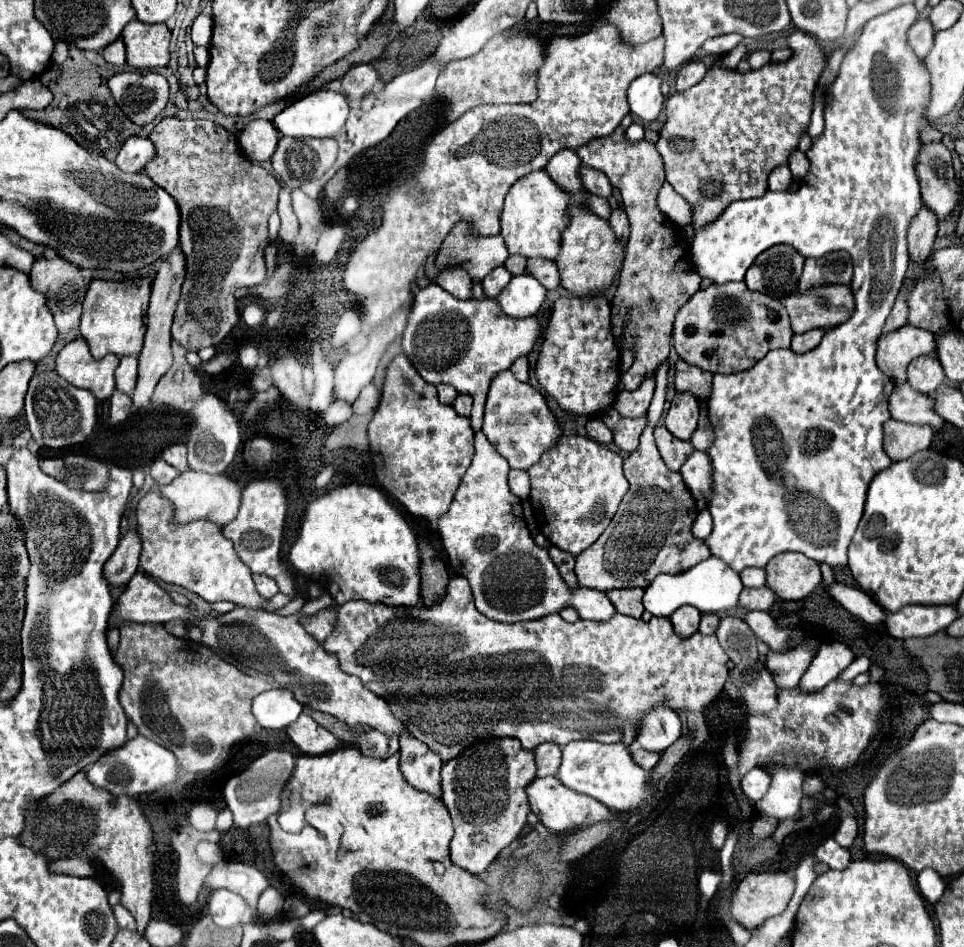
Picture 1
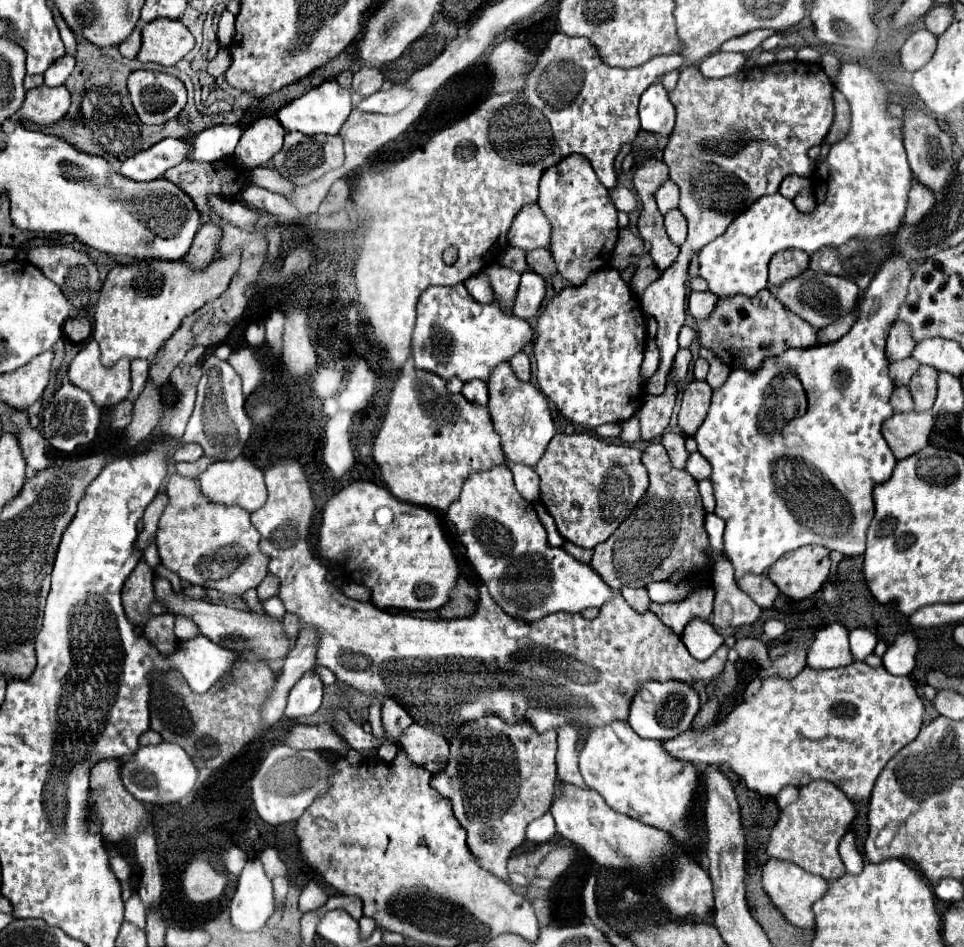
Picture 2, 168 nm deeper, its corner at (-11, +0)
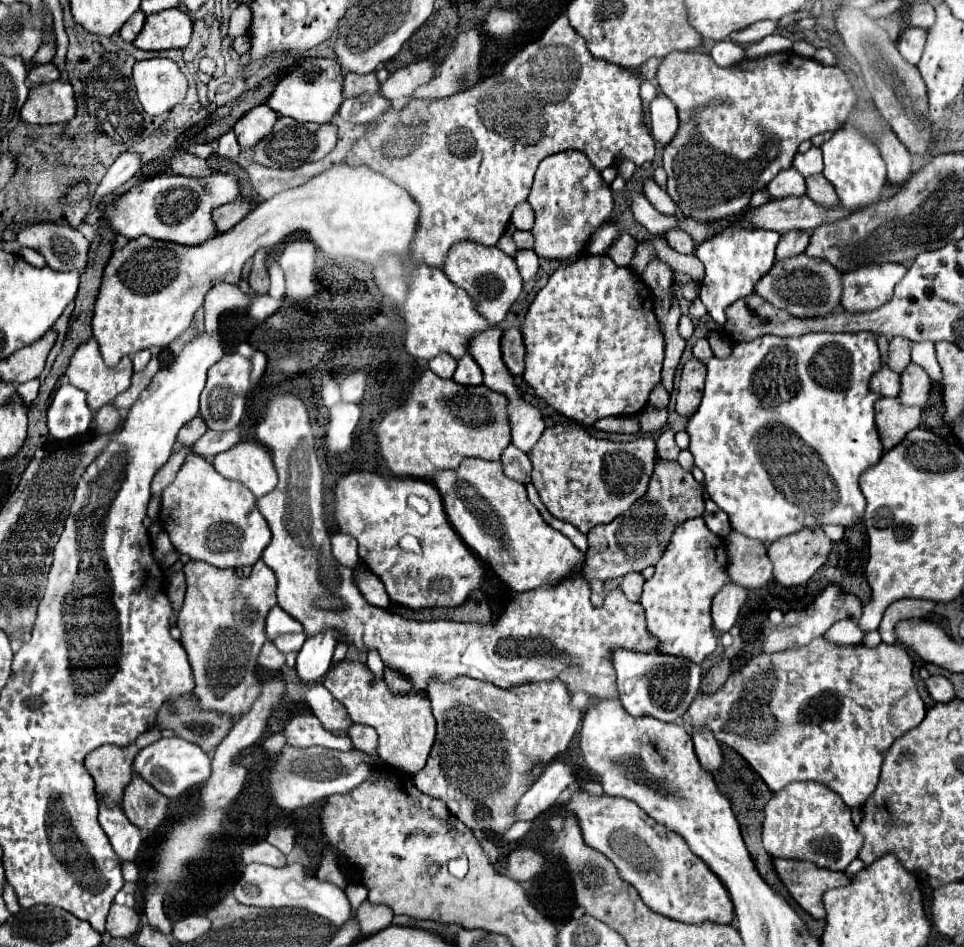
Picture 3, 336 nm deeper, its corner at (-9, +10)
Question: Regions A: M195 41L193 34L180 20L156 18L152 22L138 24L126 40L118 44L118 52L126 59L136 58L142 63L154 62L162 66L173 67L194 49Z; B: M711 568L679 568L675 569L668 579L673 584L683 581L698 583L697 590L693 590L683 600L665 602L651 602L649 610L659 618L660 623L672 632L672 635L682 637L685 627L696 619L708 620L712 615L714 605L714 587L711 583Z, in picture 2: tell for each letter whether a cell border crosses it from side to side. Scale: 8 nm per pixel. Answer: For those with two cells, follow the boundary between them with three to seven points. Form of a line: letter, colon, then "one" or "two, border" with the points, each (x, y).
A: two, border (142, 24), (140, 29), (141, 43), (136, 57)
B: one

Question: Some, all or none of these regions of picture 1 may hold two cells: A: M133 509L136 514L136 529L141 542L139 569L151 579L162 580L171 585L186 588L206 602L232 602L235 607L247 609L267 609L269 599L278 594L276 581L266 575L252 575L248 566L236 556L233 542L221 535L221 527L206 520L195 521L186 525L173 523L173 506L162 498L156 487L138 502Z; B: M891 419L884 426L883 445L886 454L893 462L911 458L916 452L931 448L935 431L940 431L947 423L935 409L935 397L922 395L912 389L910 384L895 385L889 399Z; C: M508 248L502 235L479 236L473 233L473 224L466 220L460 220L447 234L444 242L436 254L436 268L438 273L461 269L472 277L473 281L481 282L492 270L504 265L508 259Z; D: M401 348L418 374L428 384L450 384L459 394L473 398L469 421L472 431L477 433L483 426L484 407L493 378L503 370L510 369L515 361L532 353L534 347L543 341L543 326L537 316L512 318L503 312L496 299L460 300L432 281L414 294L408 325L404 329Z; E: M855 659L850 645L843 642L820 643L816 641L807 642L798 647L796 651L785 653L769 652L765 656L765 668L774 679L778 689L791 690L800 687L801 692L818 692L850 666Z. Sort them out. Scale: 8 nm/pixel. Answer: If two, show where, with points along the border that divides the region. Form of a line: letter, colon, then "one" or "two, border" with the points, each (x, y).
A: two, border (253, 575), (251, 577), (255, 589), (268, 599)
B: two, border (891, 419), (895, 418), (901, 421), (928, 425), (934, 431)
C: one
D: one
E: two, border (818, 644), (813, 658), (799, 677), (798, 686)

